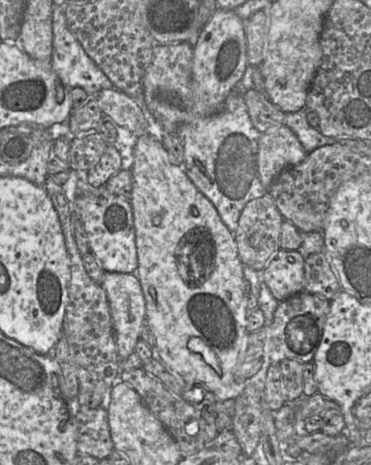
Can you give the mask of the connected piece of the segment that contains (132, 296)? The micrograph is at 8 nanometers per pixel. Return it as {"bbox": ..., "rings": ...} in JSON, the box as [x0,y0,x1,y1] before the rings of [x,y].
{"bbox":[101,271,146,360],"rings":[[[105,271],[101,285],[110,307],[117,353],[125,360],[135,351],[146,318],[141,283],[132,273]]]}

